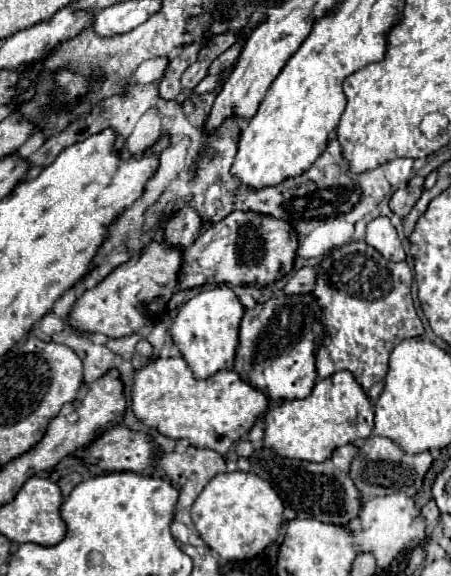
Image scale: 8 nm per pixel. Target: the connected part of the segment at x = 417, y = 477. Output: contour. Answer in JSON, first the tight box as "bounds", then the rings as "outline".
{"bounds":[349,436,433,498],"outline":[[[369,436],[369,438],[361,444],[359,454],[351,460],[349,476],[351,476],[353,484],[357,486],[357,490],[361,492],[363,498],[385,496],[385,494],[397,494],[397,492],[405,492],[405,494],[409,494],[409,496],[415,496],[417,490],[419,490],[421,484],[423,484],[423,476],[427,474],[431,462],[433,462],[433,458],[431,458],[429,452],[407,454],[407,452],[403,452],[393,440],[389,440],[389,438]]]}

